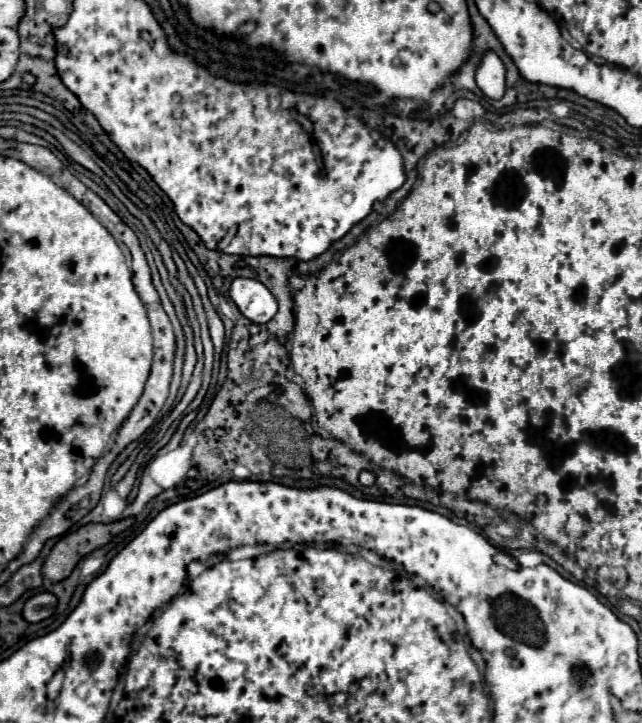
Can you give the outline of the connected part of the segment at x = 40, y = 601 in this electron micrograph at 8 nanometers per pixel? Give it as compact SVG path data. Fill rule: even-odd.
M38 593L24 603L22 617L28 623L38 623L48 619L54 613L54 609L56 609L56 597L52 593Z

